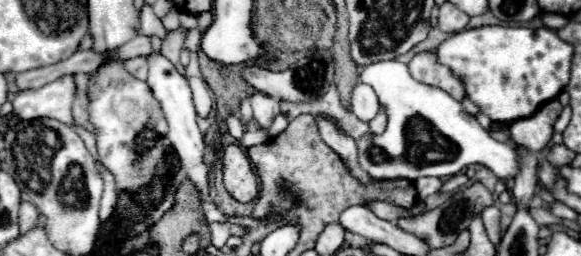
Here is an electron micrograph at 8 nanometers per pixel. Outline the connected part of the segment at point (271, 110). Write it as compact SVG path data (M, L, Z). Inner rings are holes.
M255 91L251 97L249 97L251 105L253 105L253 119L259 127L265 127L269 129L275 115L279 113L279 101L277 99L271 99L271 95L263 95L261 91Z

